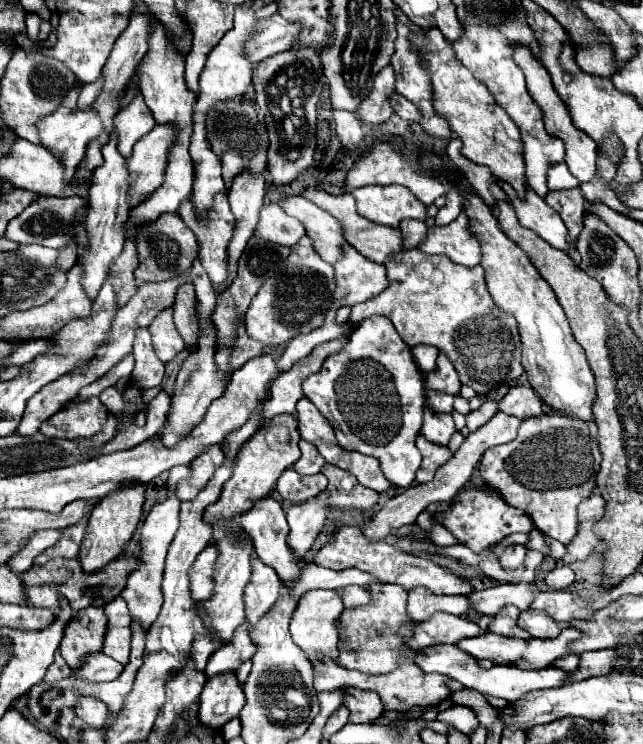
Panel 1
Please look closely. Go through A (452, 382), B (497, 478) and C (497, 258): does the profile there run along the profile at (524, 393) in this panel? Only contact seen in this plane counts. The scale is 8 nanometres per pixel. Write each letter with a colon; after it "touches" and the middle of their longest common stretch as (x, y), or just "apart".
A: apart
B: touches (532, 416)
C: touches (535, 392)

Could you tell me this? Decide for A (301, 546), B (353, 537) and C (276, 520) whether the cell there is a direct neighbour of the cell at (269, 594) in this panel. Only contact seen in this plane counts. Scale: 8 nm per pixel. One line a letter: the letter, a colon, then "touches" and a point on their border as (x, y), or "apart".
A: apart
B: apart
C: touches (271, 568)

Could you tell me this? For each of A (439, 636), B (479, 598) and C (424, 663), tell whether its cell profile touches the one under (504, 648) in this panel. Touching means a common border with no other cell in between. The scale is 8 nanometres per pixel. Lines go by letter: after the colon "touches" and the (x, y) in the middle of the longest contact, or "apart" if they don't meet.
A: touches (471, 637)
B: apart
C: touches (465, 652)

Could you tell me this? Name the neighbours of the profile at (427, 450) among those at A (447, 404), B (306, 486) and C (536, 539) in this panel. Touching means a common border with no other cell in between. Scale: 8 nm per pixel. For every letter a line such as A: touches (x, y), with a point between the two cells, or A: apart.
A: apart
B: apart
C: apart

